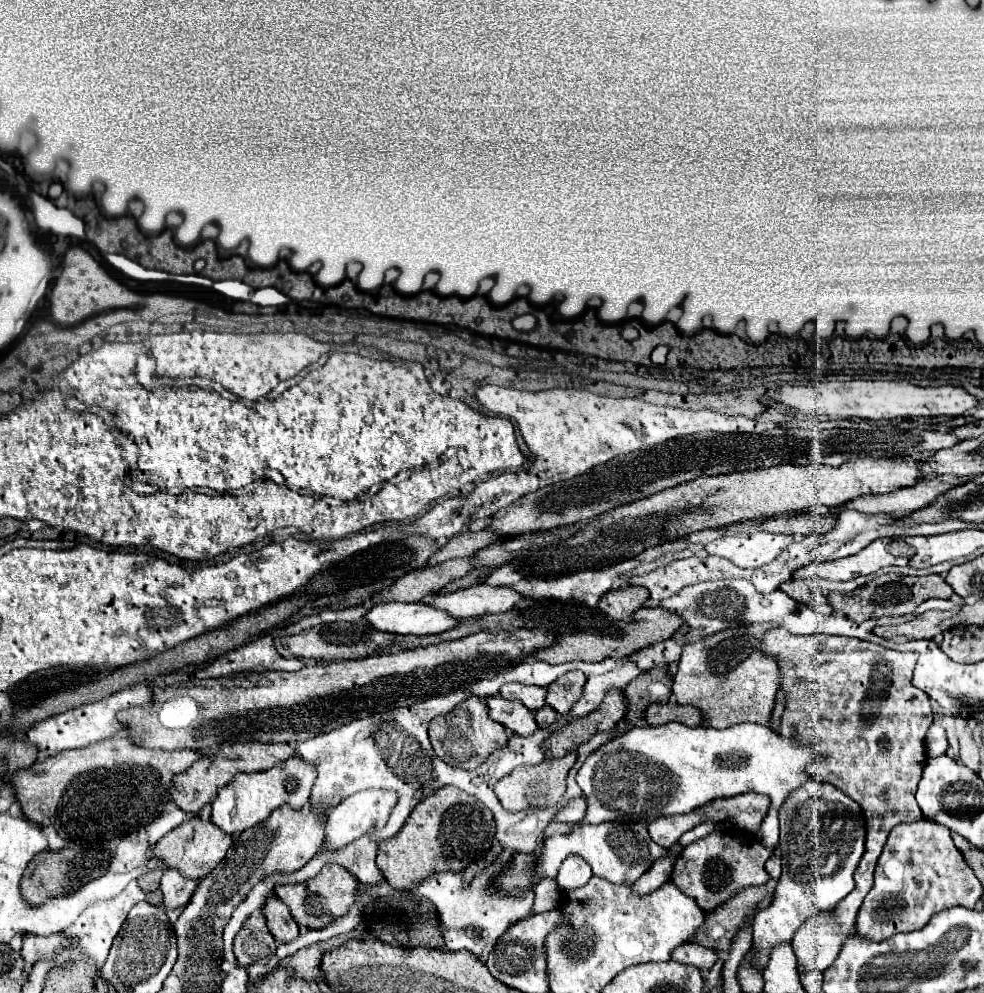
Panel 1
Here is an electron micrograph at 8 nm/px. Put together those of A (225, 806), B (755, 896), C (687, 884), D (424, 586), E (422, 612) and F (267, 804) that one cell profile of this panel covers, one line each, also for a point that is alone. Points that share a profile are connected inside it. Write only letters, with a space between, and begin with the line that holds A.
A F
B
C
D
E

